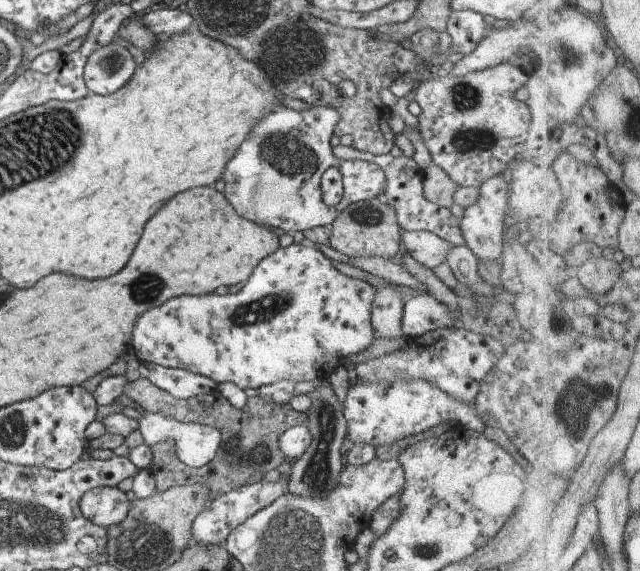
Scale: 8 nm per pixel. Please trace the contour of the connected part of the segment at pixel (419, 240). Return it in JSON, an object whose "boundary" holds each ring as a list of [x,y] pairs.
{"boundary":[[[405,231],[401,237],[411,257],[430,269],[446,263],[453,247],[430,231]]]}

